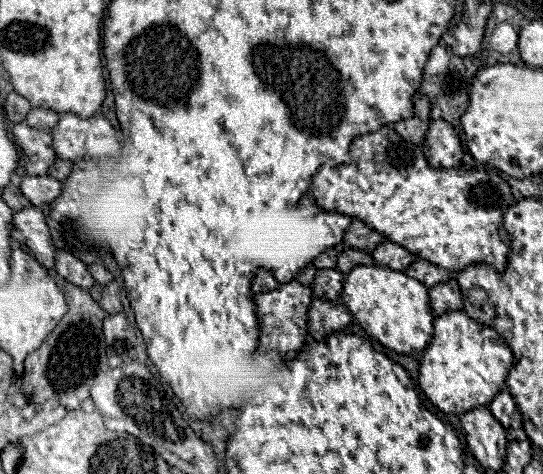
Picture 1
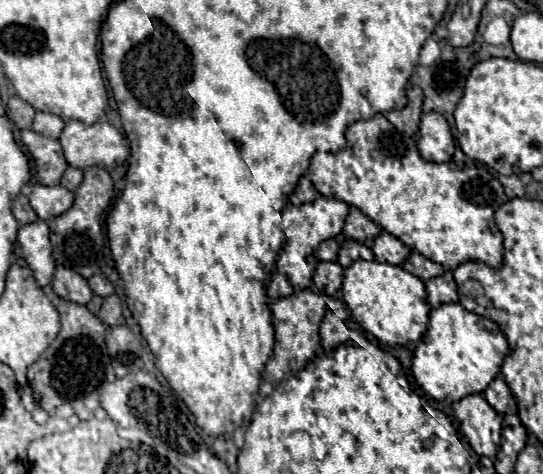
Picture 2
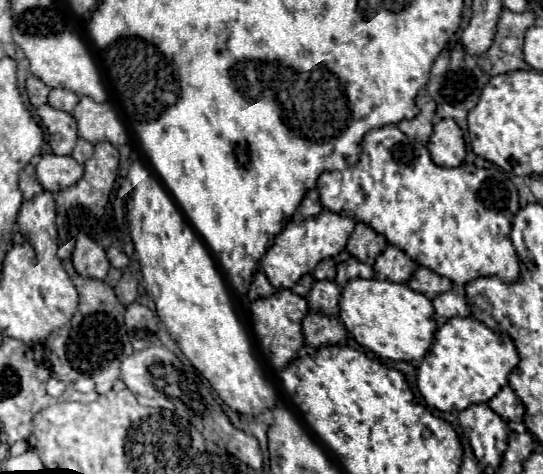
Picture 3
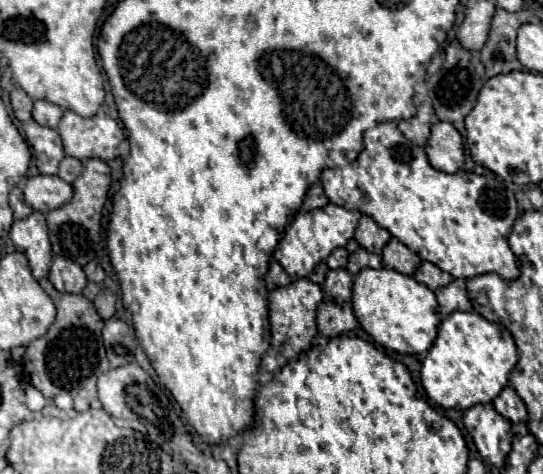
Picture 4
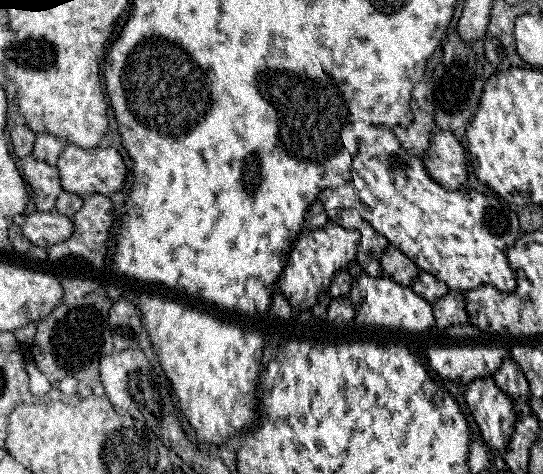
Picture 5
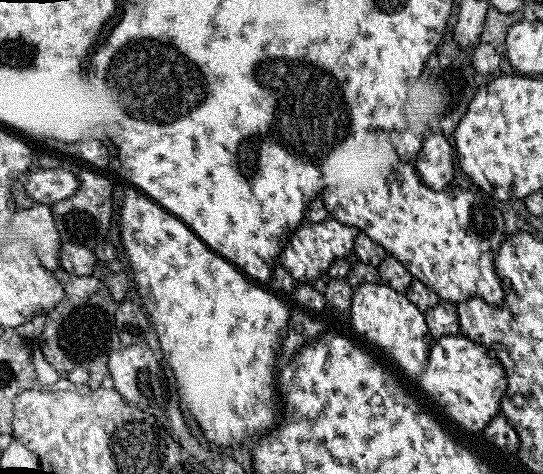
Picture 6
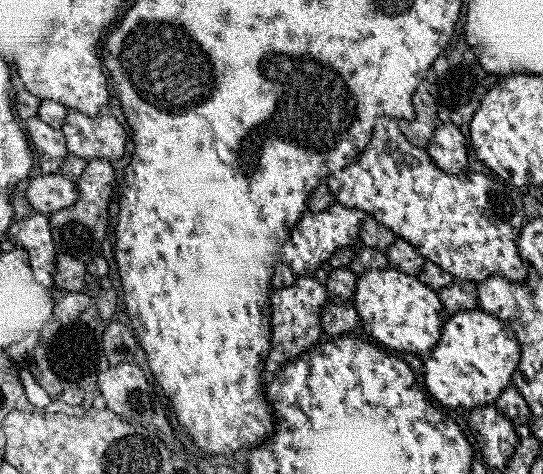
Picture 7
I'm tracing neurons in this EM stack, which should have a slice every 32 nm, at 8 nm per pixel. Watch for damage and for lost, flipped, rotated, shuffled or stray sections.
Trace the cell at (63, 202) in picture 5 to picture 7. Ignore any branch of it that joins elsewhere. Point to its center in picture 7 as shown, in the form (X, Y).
(73, 167)

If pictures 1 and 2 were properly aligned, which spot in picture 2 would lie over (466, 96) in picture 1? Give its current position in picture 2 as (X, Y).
(457, 89)

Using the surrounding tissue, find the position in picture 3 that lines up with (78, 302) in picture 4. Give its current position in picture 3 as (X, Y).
(101, 288)

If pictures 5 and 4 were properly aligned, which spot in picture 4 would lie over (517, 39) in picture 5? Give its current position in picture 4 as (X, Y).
(519, 48)

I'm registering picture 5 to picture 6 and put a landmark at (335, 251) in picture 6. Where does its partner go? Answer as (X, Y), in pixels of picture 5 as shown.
(338, 261)

